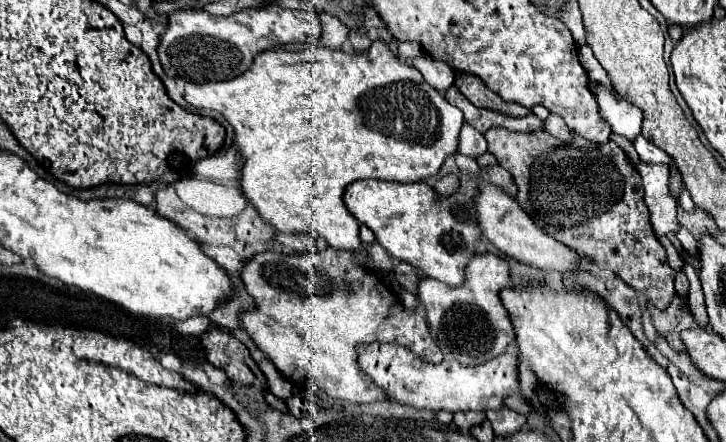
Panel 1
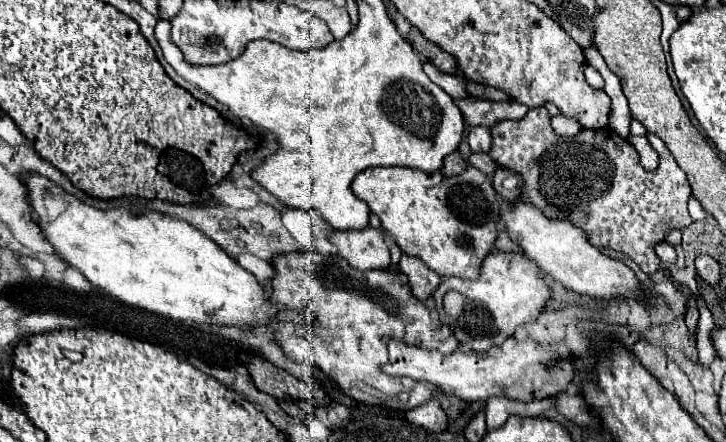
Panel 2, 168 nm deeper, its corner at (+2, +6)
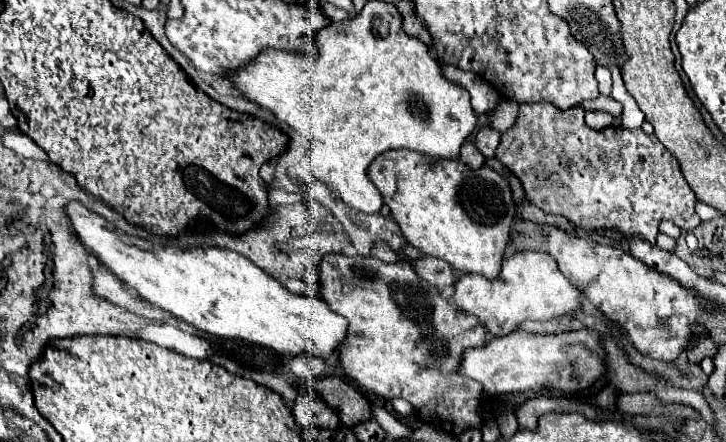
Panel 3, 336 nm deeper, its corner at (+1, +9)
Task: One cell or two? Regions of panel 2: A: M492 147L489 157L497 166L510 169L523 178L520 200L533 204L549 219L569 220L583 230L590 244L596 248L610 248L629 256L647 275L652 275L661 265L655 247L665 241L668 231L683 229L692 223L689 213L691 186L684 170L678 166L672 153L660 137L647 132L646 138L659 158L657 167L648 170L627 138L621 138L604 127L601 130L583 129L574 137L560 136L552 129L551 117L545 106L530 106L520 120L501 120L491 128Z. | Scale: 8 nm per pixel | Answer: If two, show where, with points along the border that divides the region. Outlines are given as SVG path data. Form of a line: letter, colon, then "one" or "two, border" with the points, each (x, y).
A: one

